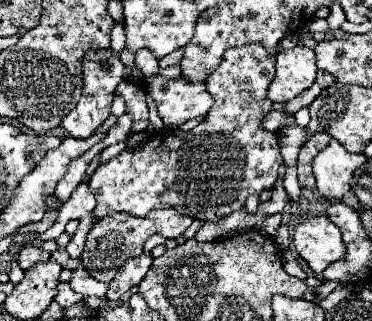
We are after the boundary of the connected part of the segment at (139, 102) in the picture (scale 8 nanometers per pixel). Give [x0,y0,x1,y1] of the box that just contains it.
[117,80,149,132]

